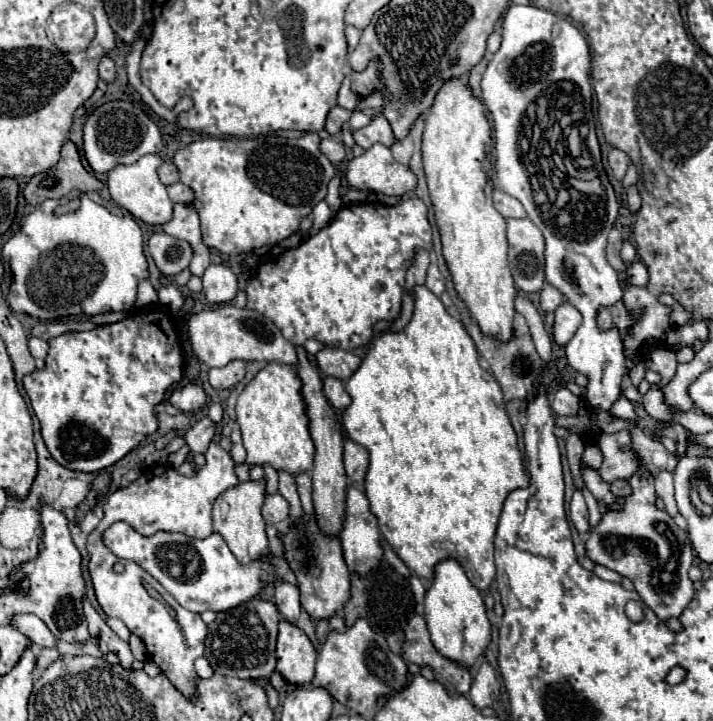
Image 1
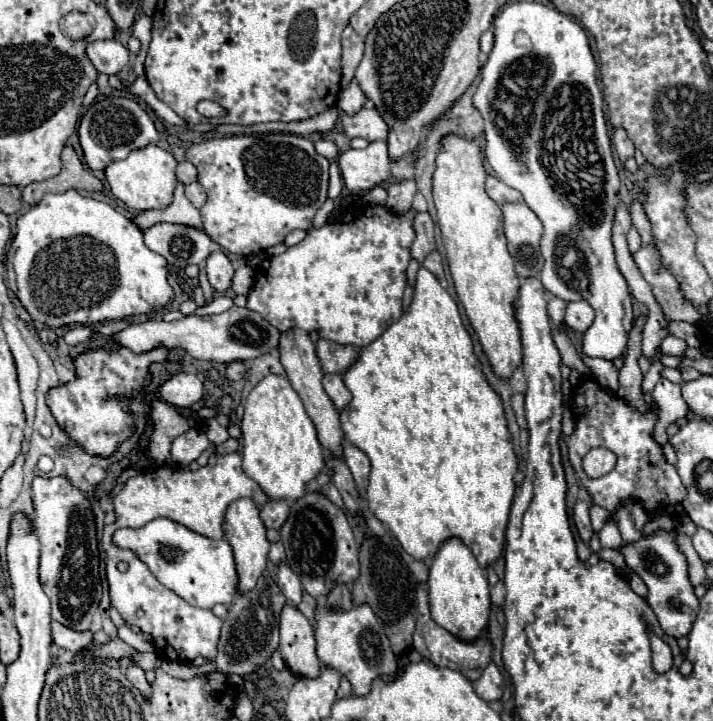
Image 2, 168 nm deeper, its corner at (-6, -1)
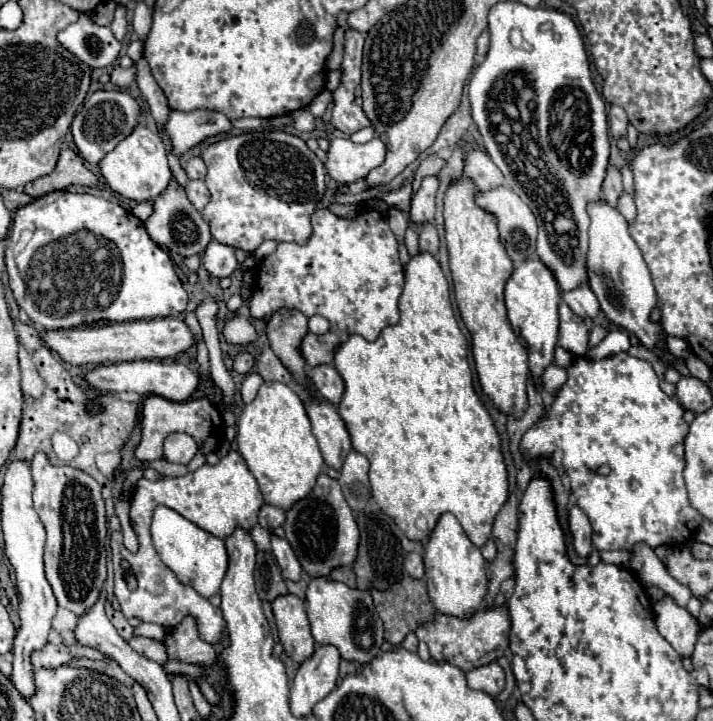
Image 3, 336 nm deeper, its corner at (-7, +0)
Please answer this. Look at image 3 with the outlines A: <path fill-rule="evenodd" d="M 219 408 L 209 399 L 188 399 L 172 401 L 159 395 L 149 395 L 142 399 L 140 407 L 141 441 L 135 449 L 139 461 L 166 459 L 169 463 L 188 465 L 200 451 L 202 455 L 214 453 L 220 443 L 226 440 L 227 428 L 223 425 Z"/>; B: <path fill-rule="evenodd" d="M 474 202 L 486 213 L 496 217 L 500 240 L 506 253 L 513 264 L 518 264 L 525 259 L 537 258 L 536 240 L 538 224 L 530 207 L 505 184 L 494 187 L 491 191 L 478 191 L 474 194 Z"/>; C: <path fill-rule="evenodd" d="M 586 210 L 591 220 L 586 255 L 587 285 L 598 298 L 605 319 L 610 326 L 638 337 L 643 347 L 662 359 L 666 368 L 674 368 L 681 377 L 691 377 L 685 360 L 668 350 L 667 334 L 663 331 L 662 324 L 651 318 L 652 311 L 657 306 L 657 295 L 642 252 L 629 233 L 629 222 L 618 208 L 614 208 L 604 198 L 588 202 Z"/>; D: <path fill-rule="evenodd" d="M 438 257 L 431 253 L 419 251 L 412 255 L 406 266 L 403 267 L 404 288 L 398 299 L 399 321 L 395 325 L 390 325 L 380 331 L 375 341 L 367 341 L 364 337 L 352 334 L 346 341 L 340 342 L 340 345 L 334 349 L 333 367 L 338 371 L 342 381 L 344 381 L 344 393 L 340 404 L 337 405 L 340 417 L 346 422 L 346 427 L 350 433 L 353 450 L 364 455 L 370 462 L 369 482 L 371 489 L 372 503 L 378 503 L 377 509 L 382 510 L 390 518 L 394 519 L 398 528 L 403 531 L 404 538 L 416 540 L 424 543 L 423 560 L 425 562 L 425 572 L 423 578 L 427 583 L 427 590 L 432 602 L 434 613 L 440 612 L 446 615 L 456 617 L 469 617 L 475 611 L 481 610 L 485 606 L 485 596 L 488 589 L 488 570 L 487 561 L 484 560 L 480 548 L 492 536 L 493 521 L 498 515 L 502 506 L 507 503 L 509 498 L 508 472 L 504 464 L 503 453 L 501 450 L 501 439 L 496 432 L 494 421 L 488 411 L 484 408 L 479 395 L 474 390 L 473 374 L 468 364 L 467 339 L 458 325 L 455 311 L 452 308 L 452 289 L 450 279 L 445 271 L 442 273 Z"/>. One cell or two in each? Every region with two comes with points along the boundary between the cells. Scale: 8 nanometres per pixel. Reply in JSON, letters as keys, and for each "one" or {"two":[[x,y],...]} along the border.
{"A":{"two":[[198,451],[196,441],[189,434],[177,431],[172,432],[163,441],[163,457]]},"B":"one","C":"one","D":{"two":[[425,543],[437,519],[444,512],[449,512],[459,523],[465,534],[479,548]]}}

